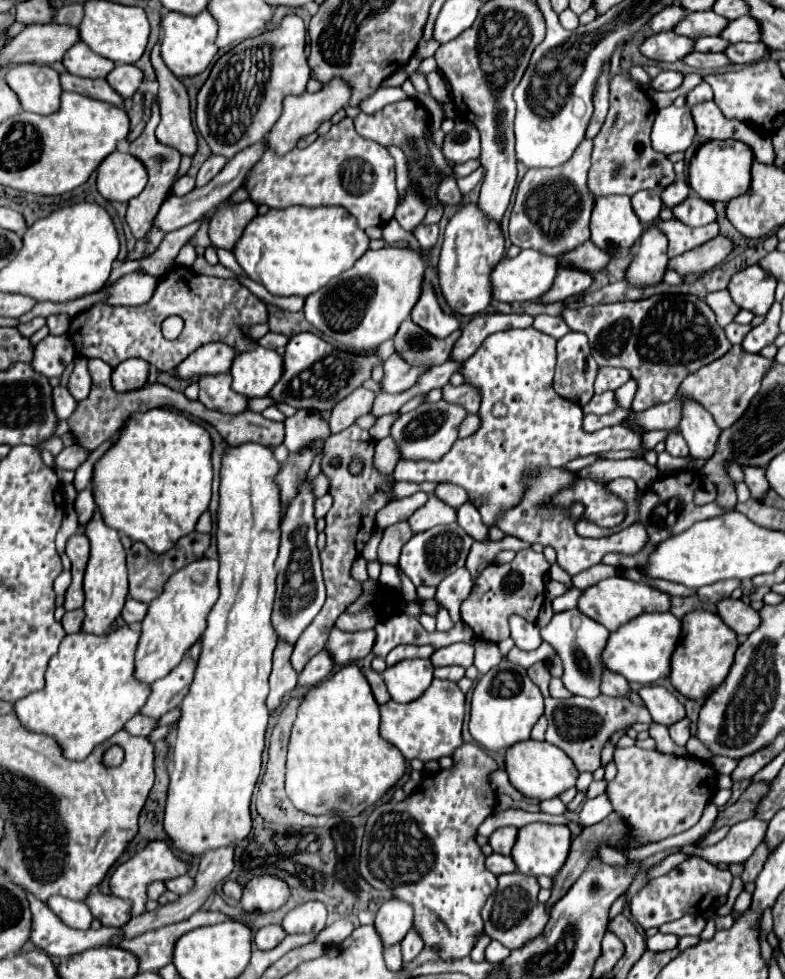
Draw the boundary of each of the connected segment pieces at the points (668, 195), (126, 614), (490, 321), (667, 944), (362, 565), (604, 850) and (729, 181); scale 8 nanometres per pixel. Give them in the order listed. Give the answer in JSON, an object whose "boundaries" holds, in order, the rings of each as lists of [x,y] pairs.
{"boundaries":[[[[676,179],[676,183],[668,185],[664,191],[662,191],[662,201],[666,207],[676,207],[678,203],[682,203],[686,197],[690,195],[690,187],[684,179]]],[[[128,597],[128,599],[126,599],[126,605],[124,605],[124,609],[122,609],[122,617],[124,617],[124,621],[126,621],[128,625],[132,625],[132,627],[134,627],[134,625],[140,625],[142,619],[146,617],[146,609],[148,609],[148,605],[144,605],[144,603]]],[[[504,313],[478,315],[462,329],[460,339],[452,347],[450,361],[458,361],[458,363],[466,361],[482,345],[482,341],[488,335],[504,331],[504,329],[512,329],[512,327],[524,329],[524,327],[530,327],[532,321],[534,321],[534,317],[530,317],[526,313],[522,313],[522,315],[504,315]]],[[[656,933],[654,937],[646,939],[646,945],[650,951],[666,951],[666,949],[674,949],[678,945],[678,937],[666,935],[666,933]]],[[[362,555],[352,563],[352,577],[354,577],[356,581],[362,581],[362,579],[366,579],[366,577],[368,577],[366,561],[364,561],[364,557],[362,557]]],[[[607,845],[600,847],[600,857],[605,863],[616,867],[622,867],[627,862],[626,857],[623,856],[621,851]]],[[[734,139],[708,141],[698,147],[698,151],[694,153],[690,161],[688,183],[698,197],[710,203],[716,203],[716,201],[728,203],[730,199],[736,199],[748,191],[752,183],[752,173],[750,173],[752,163],[754,163],[754,151],[750,145],[742,141],[734,141]]]]}

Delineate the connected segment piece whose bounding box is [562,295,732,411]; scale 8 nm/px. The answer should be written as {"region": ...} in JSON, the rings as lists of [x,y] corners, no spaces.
{"region":[[[652,295],[640,301],[622,301],[622,303],[594,305],[594,307],[584,305],[578,309],[570,309],[564,305],[562,319],[572,331],[582,331],[588,337],[592,347],[592,357],[600,367],[604,365],[624,367],[632,373],[632,377],[640,385],[636,399],[632,403],[634,411],[644,411],[652,405],[670,401],[672,395],[678,391],[678,383],[682,383],[690,373],[698,371],[706,363],[716,361],[732,347],[724,335],[724,329],[718,327],[712,309],[708,309],[704,301],[696,299],[696,295]]]}

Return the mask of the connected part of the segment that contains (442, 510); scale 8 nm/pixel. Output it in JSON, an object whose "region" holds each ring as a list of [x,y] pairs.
{"region":[[[430,497],[426,501],[426,505],[420,507],[418,511],[414,511],[414,515],[408,519],[408,523],[410,523],[414,533],[432,529],[436,525],[448,525],[452,521],[456,521],[456,509],[446,505],[446,503],[442,503],[436,497]]]}

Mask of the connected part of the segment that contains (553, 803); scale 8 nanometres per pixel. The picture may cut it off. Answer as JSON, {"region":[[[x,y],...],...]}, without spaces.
{"region":[[[548,799],[548,801],[540,801],[540,811],[550,815],[564,815],[568,807],[560,799]]]}

